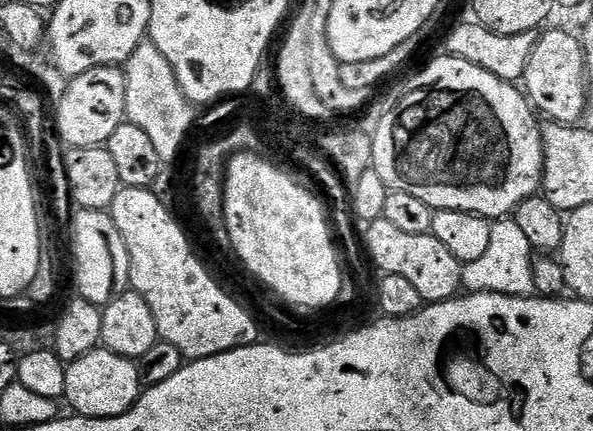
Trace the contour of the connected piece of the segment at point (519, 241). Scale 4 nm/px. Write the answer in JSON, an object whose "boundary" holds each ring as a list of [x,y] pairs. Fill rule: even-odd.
{"boundary":[[[497,218],[491,223],[491,239],[487,250],[476,262],[464,265],[461,270],[461,286],[466,293],[490,292],[508,296],[532,296],[535,293],[533,262],[535,250],[516,219]]]}

